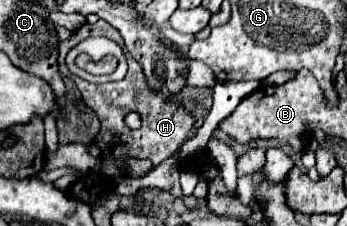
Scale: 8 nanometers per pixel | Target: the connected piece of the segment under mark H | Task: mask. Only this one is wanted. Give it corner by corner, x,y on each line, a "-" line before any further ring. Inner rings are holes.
128,56
128,74
122,82
108,82
108,84
90,84
86,80
80,80
72,76
86,106
92,108
102,122
102,130
98,132
94,144
102,150
102,156
106,160
116,160
124,156
136,156
136,158
148,158
154,166
158,166
162,160
170,158
188,136
194,136
192,124
194,118
190,112
182,106
176,106
170,102
168,96
158,94
148,88
140,64
-
128,112
140,112
142,114
142,128
140,130
128,130
124,124
124,116

